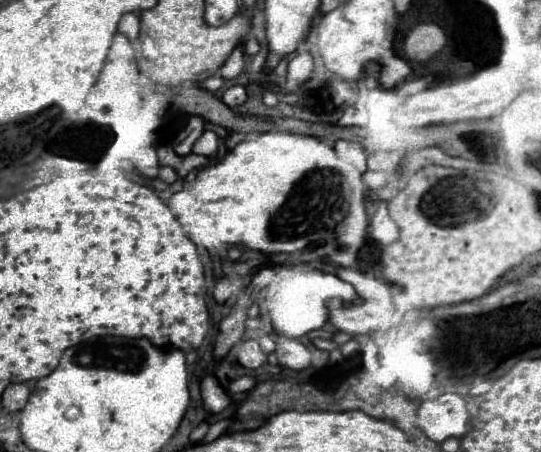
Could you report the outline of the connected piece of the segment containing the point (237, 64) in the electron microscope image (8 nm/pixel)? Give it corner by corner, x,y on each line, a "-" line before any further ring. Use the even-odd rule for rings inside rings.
238,46
238,48
230,54
230,58
226,60
226,64
222,66
220,76
222,76
224,80
234,80
234,78
242,72
242,66
244,66
244,54
242,54
242,46

